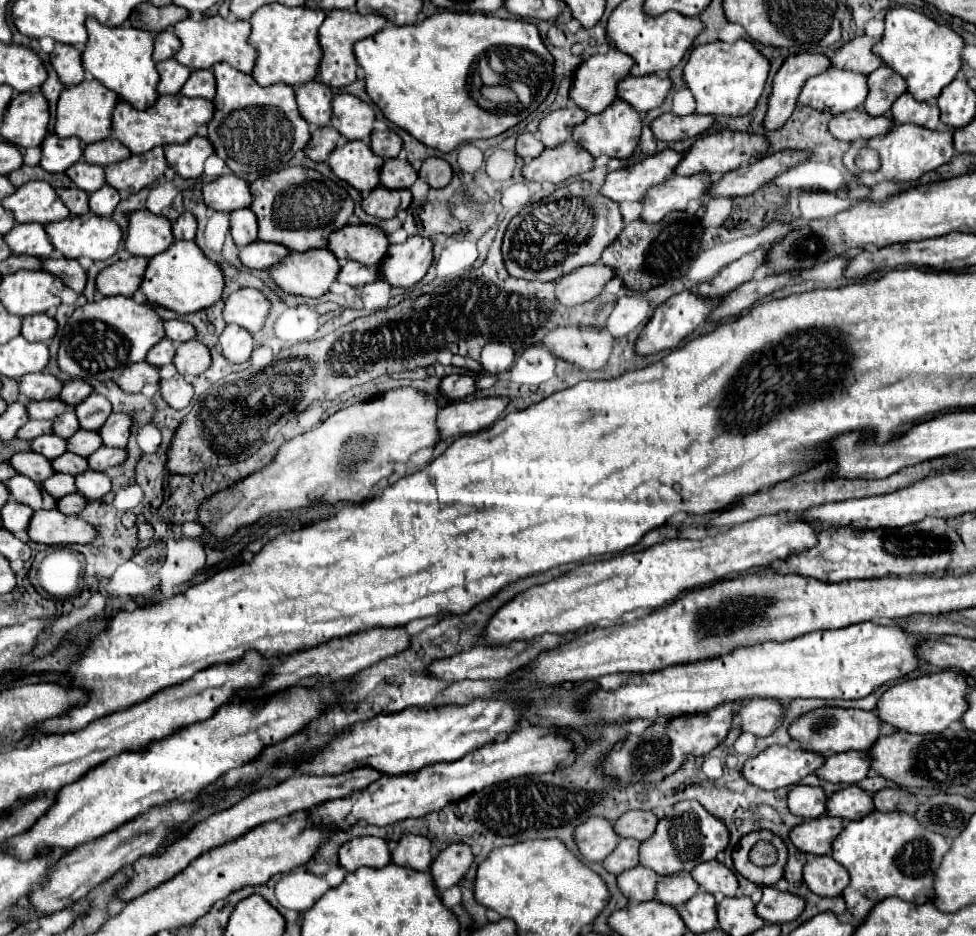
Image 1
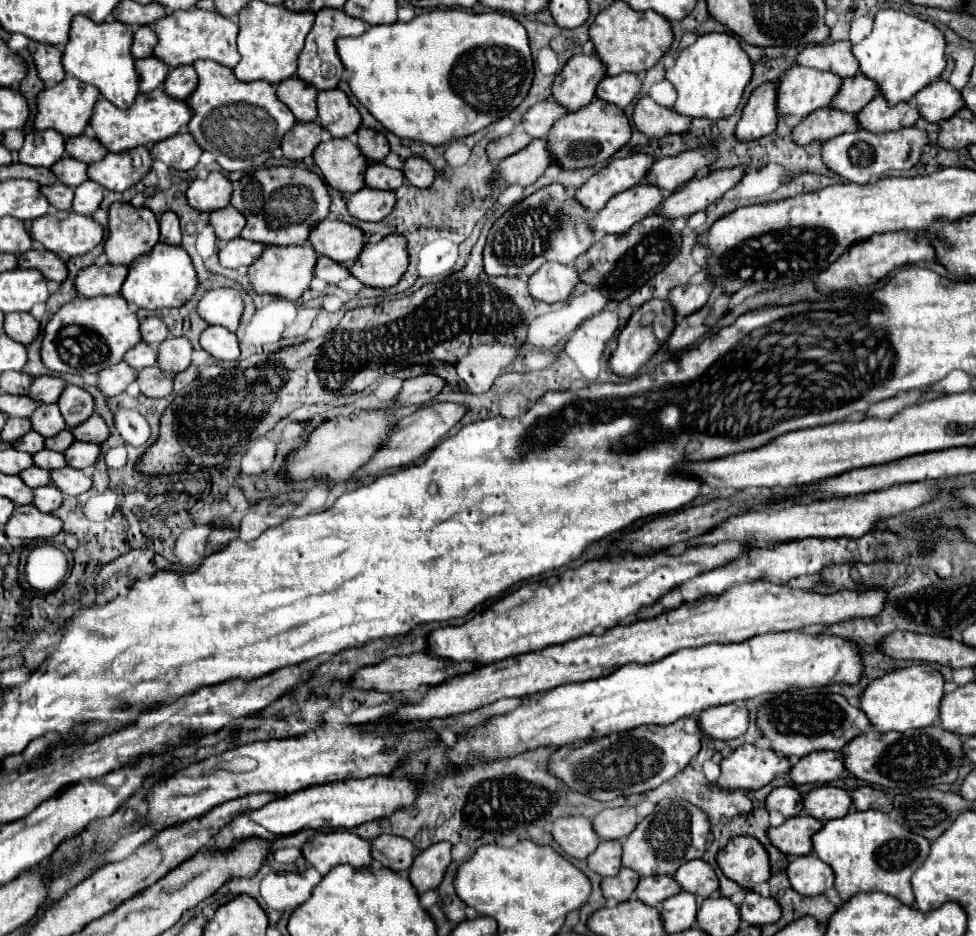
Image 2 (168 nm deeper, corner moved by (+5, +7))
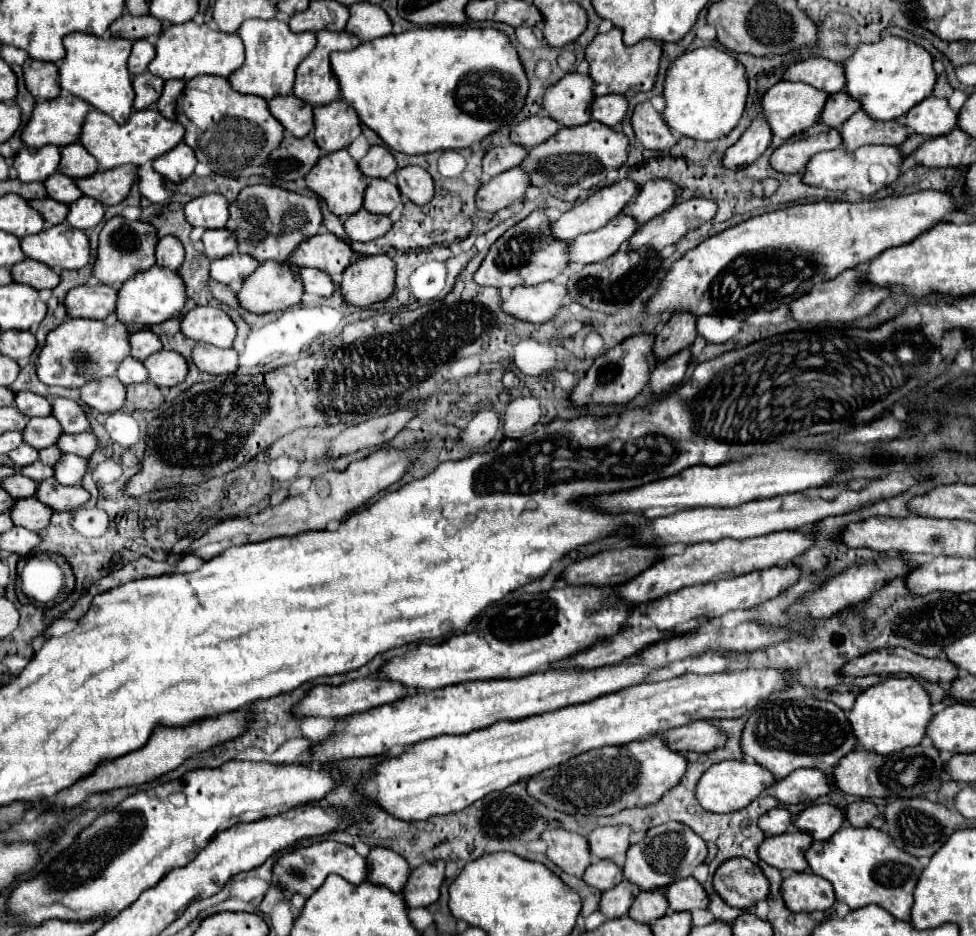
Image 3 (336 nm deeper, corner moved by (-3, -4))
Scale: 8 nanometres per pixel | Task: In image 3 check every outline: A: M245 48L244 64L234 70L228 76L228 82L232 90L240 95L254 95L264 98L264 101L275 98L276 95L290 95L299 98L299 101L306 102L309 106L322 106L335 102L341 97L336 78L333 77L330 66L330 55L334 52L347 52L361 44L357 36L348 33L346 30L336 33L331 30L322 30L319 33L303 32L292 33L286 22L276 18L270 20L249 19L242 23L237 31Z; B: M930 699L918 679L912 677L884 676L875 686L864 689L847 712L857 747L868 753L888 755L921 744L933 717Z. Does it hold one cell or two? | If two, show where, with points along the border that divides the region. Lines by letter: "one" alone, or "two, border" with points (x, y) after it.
A: two, border (315, 33), (316, 41), (312, 49), (299, 62), (295, 70), (292, 92)
B: one

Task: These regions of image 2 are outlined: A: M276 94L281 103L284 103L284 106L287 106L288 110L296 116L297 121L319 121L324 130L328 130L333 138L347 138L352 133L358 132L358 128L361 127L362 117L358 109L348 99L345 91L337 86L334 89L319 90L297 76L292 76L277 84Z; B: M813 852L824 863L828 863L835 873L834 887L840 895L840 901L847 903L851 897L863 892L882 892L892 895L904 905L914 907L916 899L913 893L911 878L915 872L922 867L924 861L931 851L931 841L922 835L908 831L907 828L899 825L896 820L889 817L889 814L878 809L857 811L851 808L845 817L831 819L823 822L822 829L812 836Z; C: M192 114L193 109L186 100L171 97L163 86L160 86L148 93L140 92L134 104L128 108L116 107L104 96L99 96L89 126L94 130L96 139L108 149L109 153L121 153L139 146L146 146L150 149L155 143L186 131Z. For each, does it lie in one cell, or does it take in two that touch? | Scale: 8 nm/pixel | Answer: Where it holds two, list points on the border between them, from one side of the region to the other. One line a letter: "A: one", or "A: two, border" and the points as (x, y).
A: two, border (319, 90), (316, 97), (318, 120)
B: one
C: one

